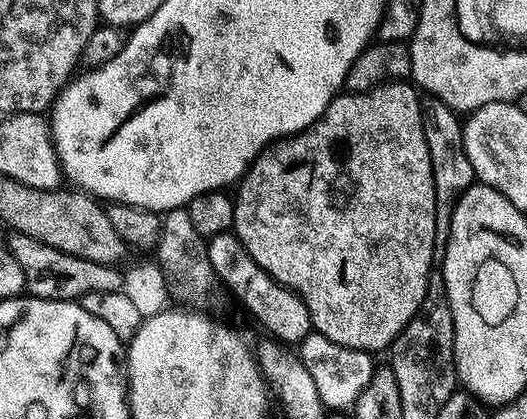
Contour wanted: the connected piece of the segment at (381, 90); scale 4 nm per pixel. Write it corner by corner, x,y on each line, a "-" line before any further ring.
392,81
378,85
367,93
340,92
308,129
302,129
297,134
268,145
259,154
258,159
248,167
234,190
236,193
233,193
235,236
239,238
245,251
249,251
253,259
257,259
257,263
272,279
301,298
311,316
312,330
333,339
333,343
341,343
341,347
360,349
372,355
378,354
378,349
390,350
391,344
403,333
403,328
423,308
429,275
433,268
433,235
435,234
433,163
429,159
429,143
425,143
424,102
419,101
419,97
421,98
420,90
407,81

